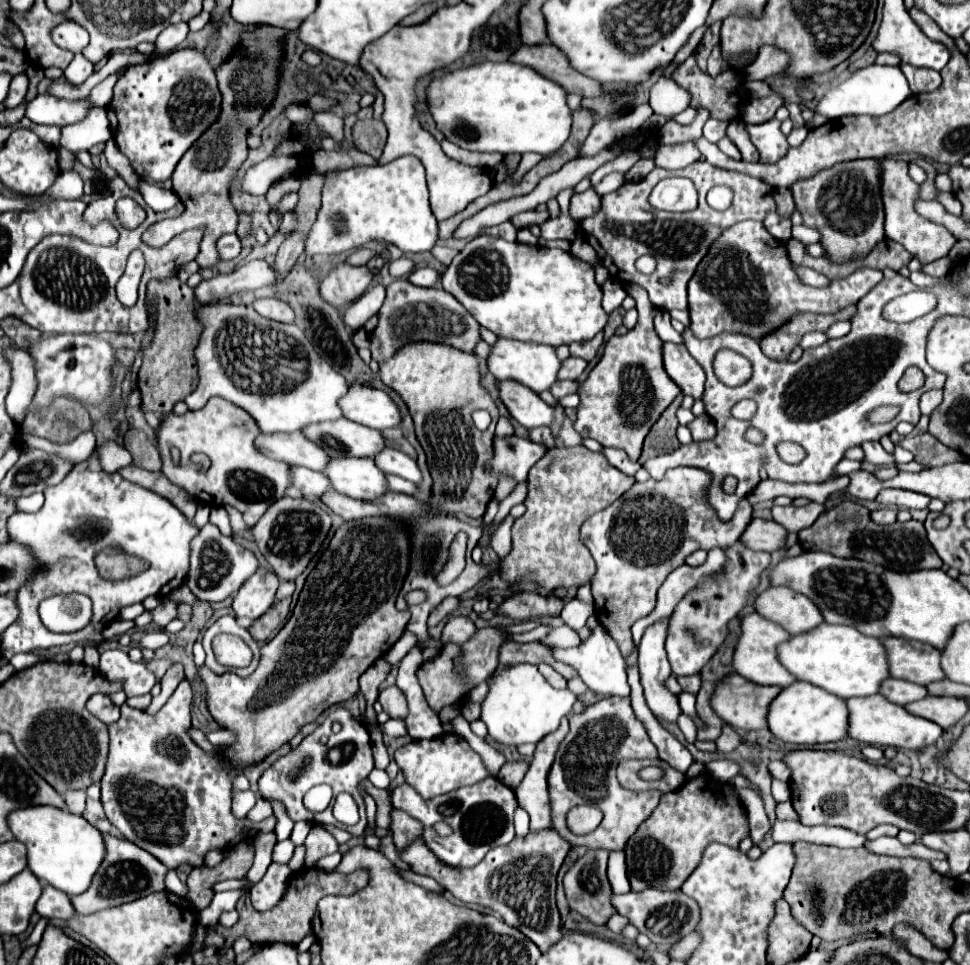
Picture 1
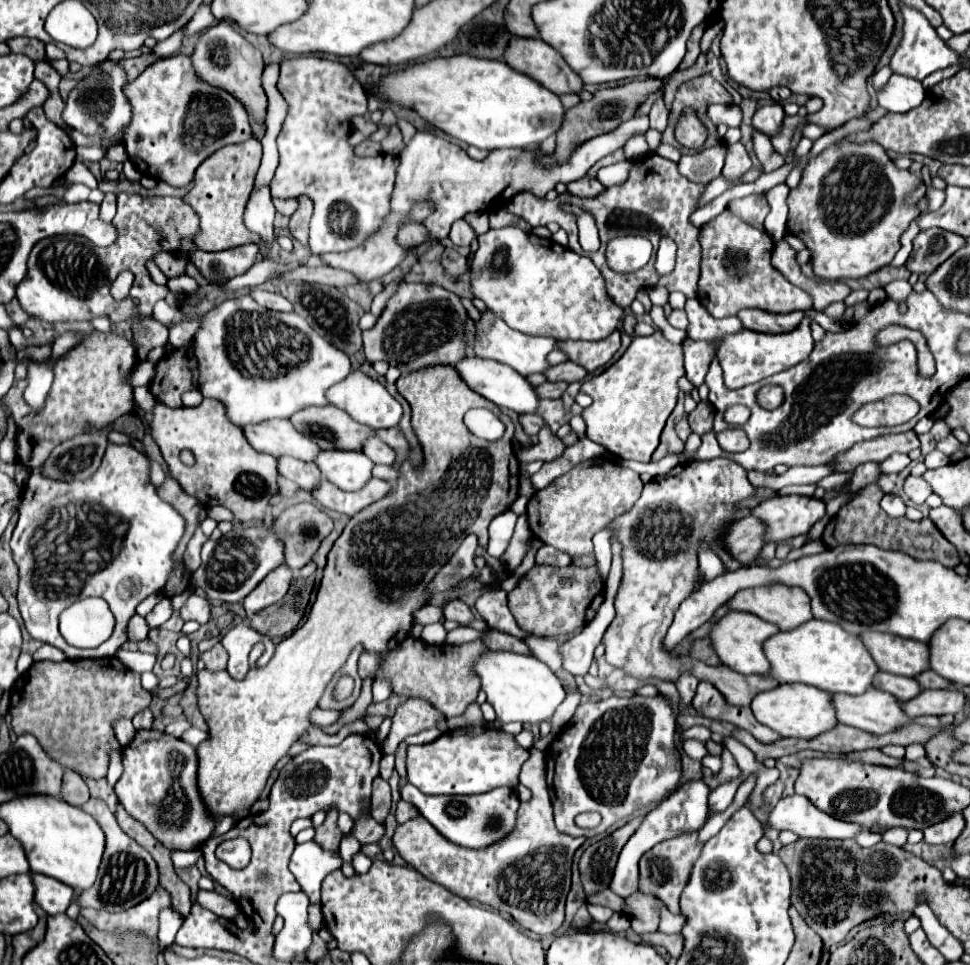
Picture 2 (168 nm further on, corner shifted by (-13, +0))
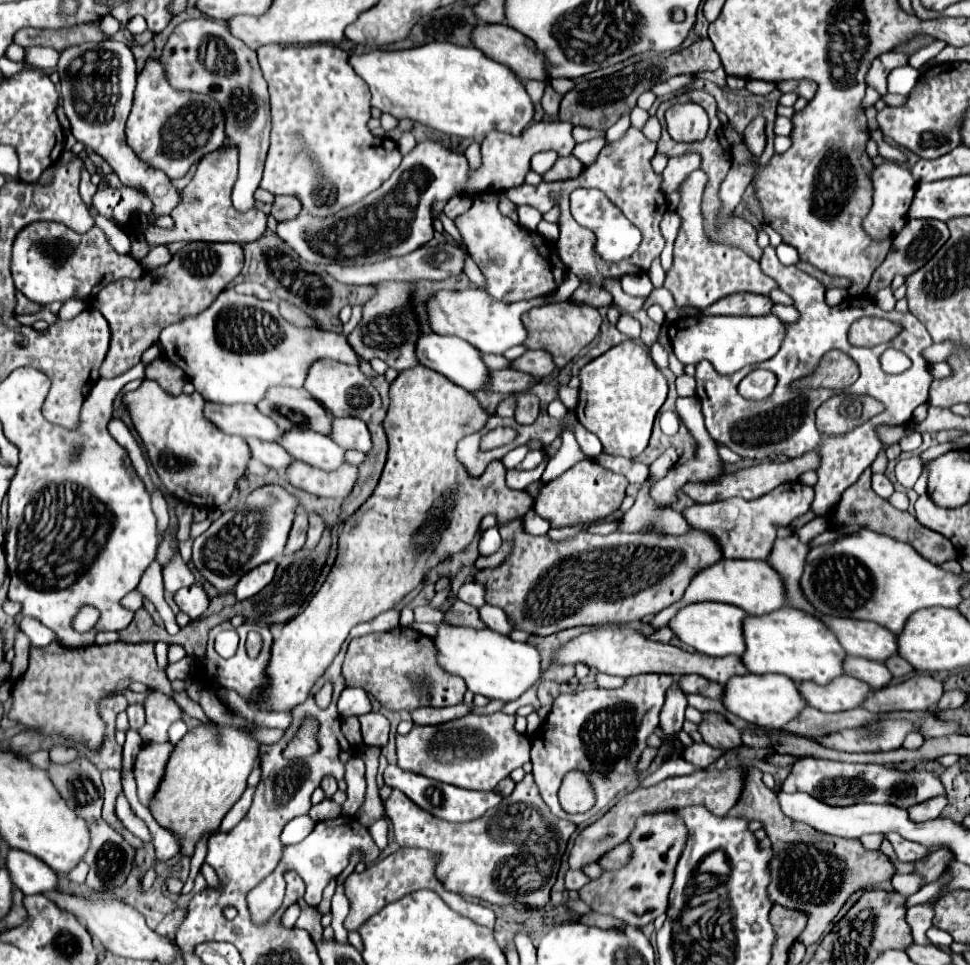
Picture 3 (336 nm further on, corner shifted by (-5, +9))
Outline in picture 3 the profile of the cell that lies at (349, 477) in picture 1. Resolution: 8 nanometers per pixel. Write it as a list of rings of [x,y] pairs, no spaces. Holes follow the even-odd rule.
[[[309,429],[285,431],[285,435],[281,435],[277,443],[289,455],[293,455],[293,459],[325,471],[333,471],[345,461],[345,449],[337,447],[337,443],[333,443],[329,437]]]

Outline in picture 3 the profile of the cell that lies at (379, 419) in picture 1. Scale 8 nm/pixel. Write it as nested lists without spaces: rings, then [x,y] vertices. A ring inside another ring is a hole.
[[[319,359],[315,361],[305,379],[305,389],[317,399],[327,411],[331,411],[337,417],[359,417],[363,421],[369,421],[373,411],[381,407],[381,397],[377,389],[371,385],[371,381],[359,371],[355,365],[345,365],[333,359]]]

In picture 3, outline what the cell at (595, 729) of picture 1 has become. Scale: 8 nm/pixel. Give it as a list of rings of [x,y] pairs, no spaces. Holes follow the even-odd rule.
[[[645,673],[625,679],[625,685],[619,689],[591,687],[577,693],[561,693],[555,699],[551,715],[531,735],[533,777],[553,815],[573,823],[589,821],[599,811],[607,809],[613,799],[637,779],[633,769],[647,747],[645,739],[659,725],[659,713],[665,703],[665,693],[671,685],[673,675]],[[571,769],[587,771],[589,781],[595,787],[597,803],[587,813],[569,815],[559,805],[557,791],[563,775]]]

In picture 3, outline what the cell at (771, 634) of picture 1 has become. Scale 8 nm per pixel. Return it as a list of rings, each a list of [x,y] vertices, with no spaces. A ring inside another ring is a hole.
[[[691,603],[679,609],[671,621],[667,623],[675,637],[681,639],[681,643],[693,647],[699,653],[711,655],[711,657],[725,657],[725,655],[743,655],[745,641],[743,641],[743,629],[741,623],[747,617],[747,613],[739,607],[727,605],[727,603]]]

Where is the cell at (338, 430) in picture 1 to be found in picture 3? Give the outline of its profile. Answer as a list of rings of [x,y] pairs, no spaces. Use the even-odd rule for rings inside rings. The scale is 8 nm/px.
[[[271,387],[257,403],[263,415],[269,415],[281,429],[313,429],[321,435],[329,435],[333,415],[317,403],[303,387]]]

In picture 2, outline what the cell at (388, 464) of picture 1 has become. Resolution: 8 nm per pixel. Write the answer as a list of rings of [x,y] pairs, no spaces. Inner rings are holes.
[[[377,436],[375,440],[369,440],[369,444],[365,444],[363,454],[369,456],[375,464],[391,464],[391,466],[395,464],[395,450],[385,442],[381,442]]]

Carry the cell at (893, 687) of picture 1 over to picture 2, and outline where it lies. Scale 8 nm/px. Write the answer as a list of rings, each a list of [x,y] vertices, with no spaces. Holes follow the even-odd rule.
[[[879,672],[873,680],[873,686],[879,690],[885,690],[893,694],[899,702],[907,702],[913,696],[921,694],[921,686],[915,678],[905,678],[905,676],[895,676],[889,672]]]

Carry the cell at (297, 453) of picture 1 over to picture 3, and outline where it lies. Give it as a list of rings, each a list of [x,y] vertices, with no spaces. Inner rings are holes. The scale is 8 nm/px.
[[[205,401],[205,419],[209,419],[215,427],[221,427],[223,433],[239,435],[239,437],[257,437],[263,441],[277,441],[283,433],[273,419],[261,415],[255,405],[237,403],[237,405],[219,405],[213,401]]]

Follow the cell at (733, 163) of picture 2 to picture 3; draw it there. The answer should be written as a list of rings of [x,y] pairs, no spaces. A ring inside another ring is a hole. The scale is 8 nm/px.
[[[701,169],[689,173],[685,181],[677,187],[679,193],[679,205],[675,213],[681,217],[679,235],[675,239],[673,249],[673,267],[665,275],[663,287],[671,291],[677,305],[689,305],[697,309],[705,309],[717,299],[731,295],[731,293],[761,293],[769,295],[769,291],[777,289],[777,283],[773,283],[771,277],[767,277],[755,259],[745,255],[743,251],[737,251],[729,245],[713,243],[703,233],[703,219],[701,219],[701,197],[705,189],[705,173]]]

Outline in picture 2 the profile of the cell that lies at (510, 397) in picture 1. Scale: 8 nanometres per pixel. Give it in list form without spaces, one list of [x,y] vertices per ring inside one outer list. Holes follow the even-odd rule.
[[[465,358],[455,364],[455,368],[461,372],[461,378],[473,388],[477,394],[485,396],[487,400],[495,402],[499,408],[509,408],[517,414],[533,414],[539,408],[539,396],[535,388],[529,384],[529,380],[517,372],[513,372],[505,364],[497,364],[493,360],[481,360],[481,358]]]

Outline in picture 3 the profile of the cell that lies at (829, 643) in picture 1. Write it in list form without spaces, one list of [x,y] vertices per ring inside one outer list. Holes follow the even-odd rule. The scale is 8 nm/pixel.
[[[781,607],[781,611],[773,611],[761,617],[747,617],[743,619],[743,637],[745,637],[745,653],[741,655],[743,665],[749,673],[781,673],[793,679],[795,683],[801,681],[813,681],[817,685],[825,685],[831,679],[841,675],[841,663],[845,659],[843,647],[839,647],[837,637],[821,623],[817,617],[811,617],[809,613],[797,611],[793,607]]]

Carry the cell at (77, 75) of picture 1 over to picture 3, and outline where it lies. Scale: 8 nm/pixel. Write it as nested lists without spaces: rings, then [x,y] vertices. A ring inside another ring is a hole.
[[[27,47],[25,49],[25,65],[37,69],[55,69],[57,65],[57,51],[49,47]]]

